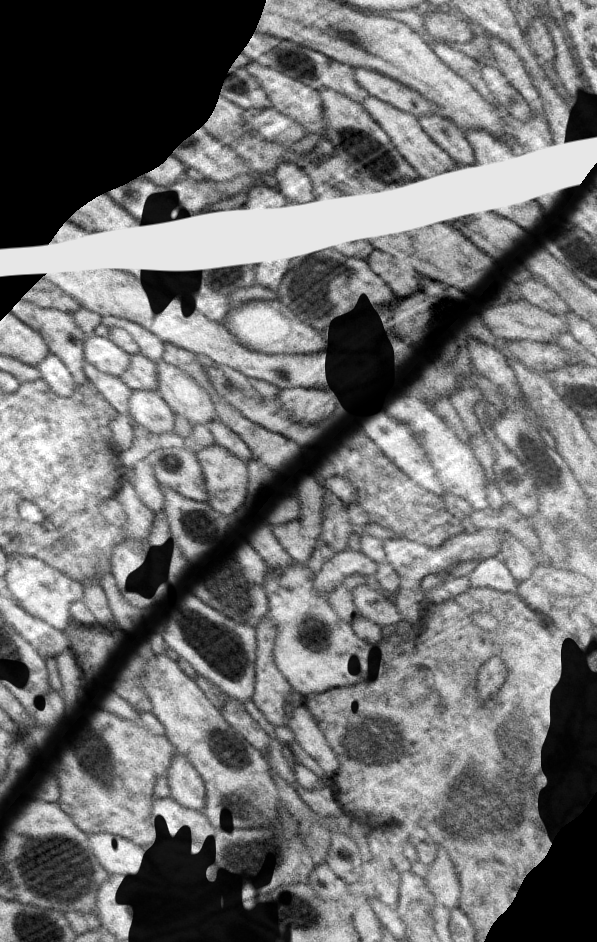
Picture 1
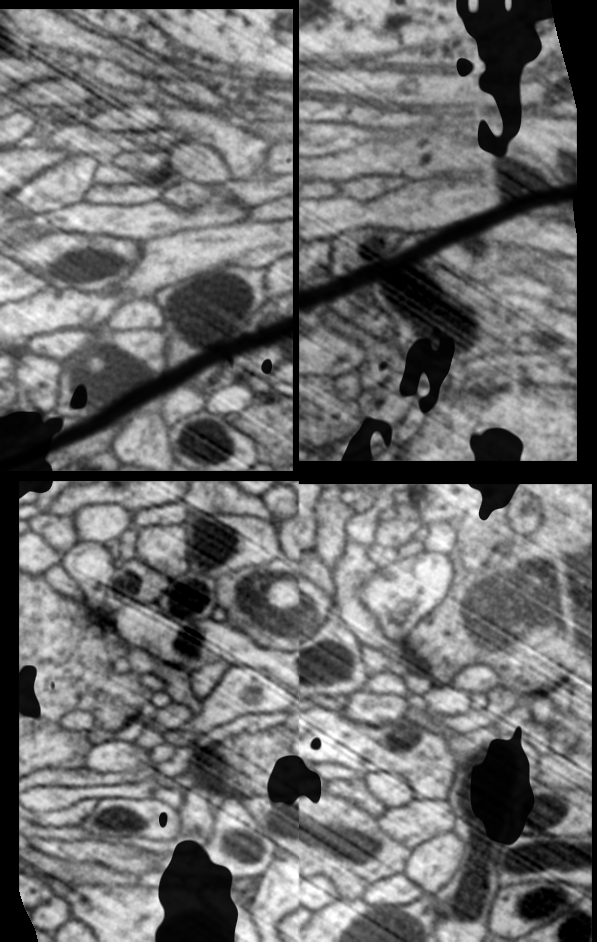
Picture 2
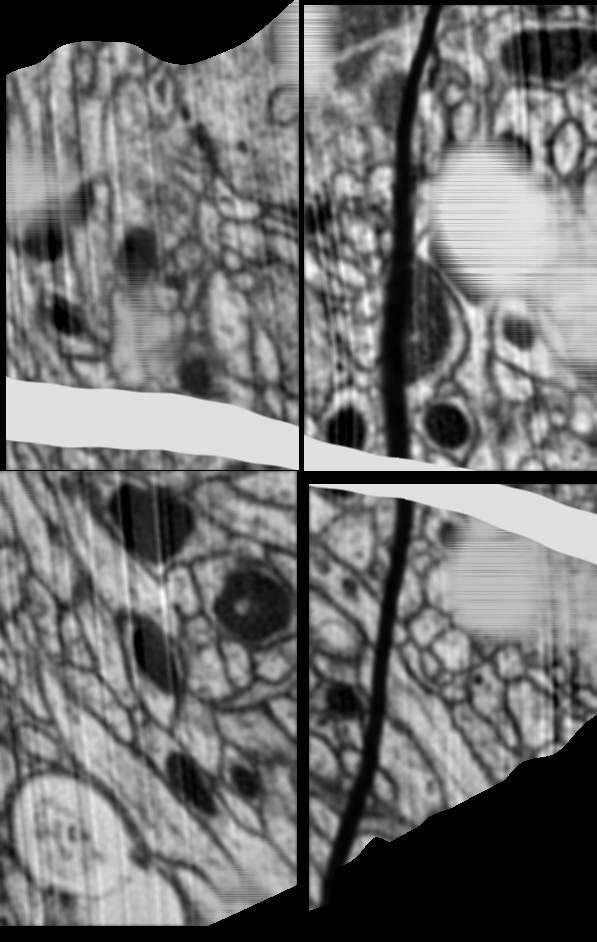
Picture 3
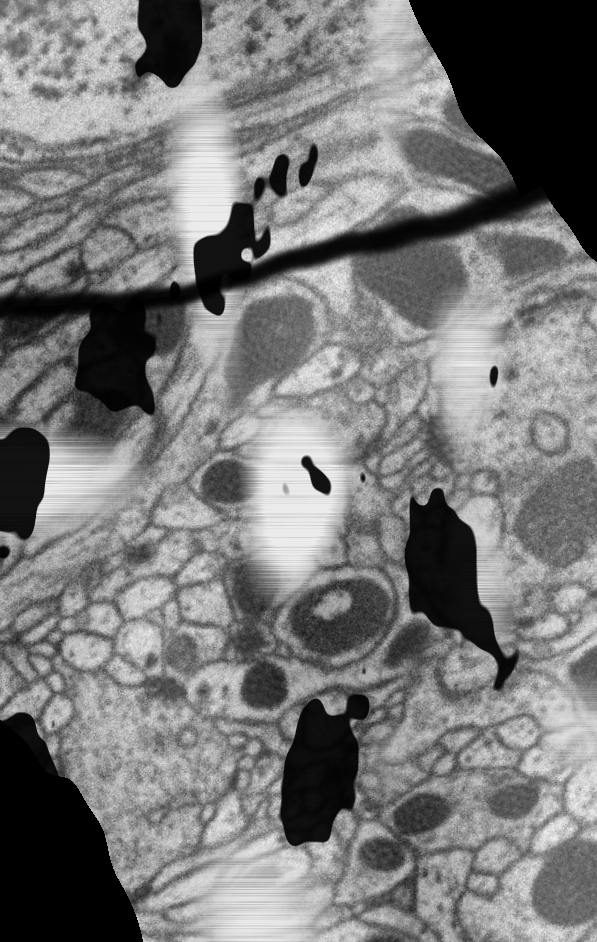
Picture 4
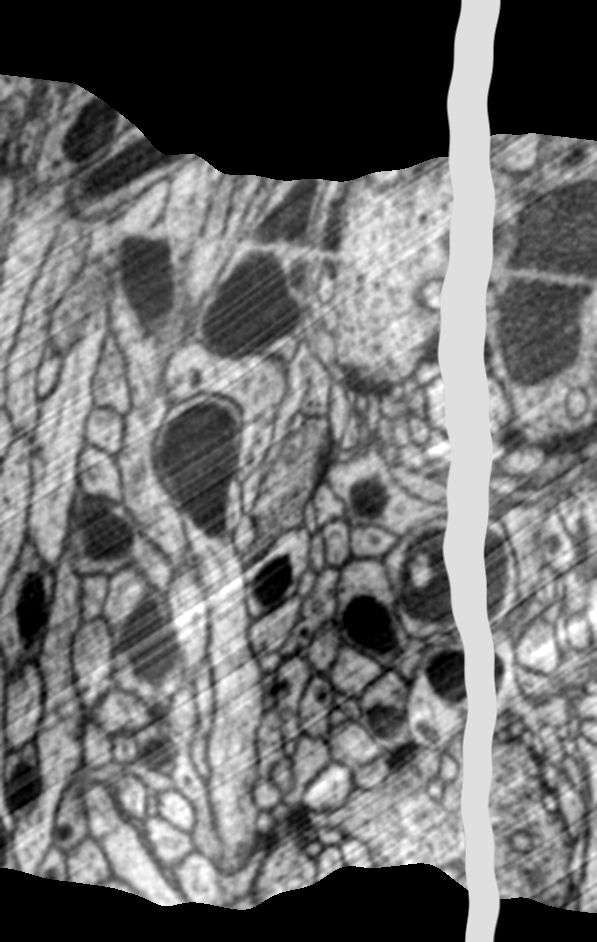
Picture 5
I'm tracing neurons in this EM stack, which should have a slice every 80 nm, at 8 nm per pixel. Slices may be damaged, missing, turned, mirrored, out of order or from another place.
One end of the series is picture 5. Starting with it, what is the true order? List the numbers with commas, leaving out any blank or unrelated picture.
5, 4, 2, 3, 1

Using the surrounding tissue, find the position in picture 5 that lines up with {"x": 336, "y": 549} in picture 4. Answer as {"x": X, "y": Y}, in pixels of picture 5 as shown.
{"x": 373, "y": 535}

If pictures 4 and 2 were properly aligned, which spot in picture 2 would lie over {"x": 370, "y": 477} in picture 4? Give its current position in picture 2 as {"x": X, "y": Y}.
{"x": 340, "y": 500}

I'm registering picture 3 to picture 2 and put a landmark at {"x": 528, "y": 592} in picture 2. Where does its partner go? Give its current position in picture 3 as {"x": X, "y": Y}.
{"x": 372, "y": 82}

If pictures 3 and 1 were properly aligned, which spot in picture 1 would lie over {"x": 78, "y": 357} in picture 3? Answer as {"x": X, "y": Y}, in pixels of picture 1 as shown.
{"x": 546, "y": 365}

